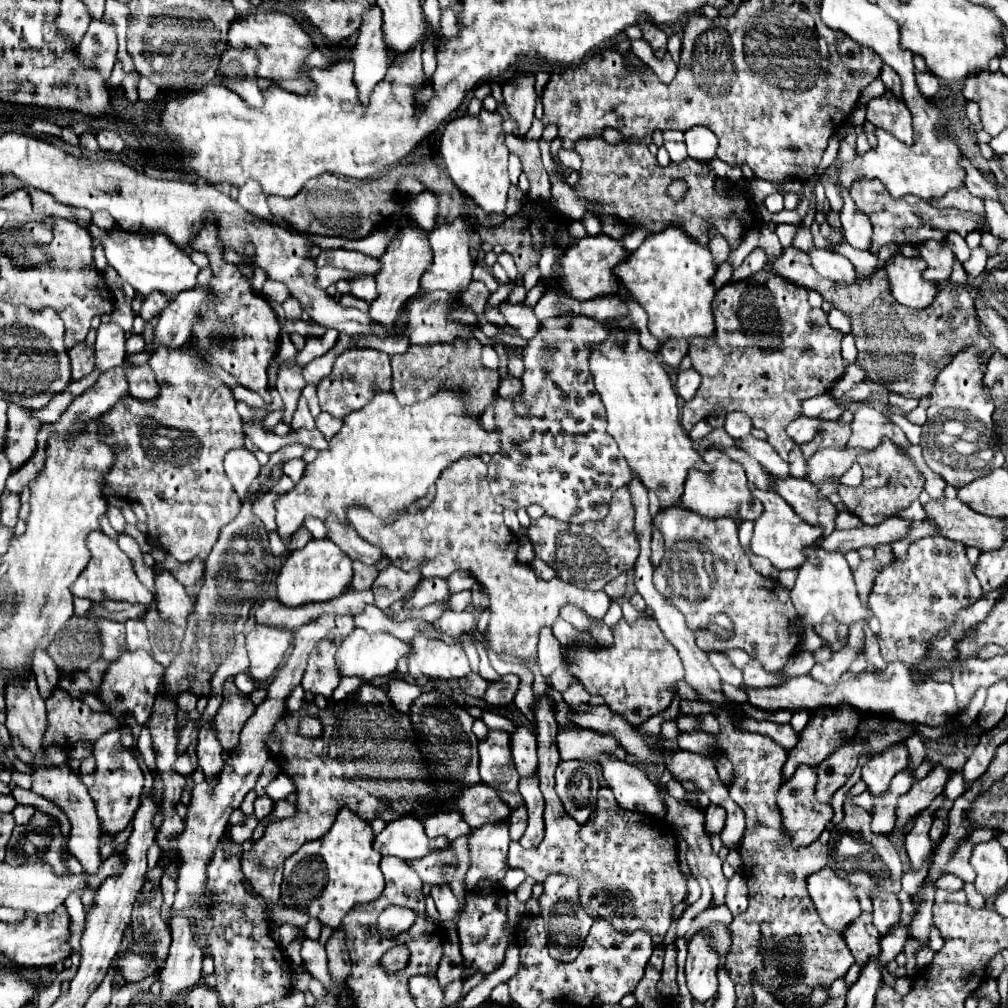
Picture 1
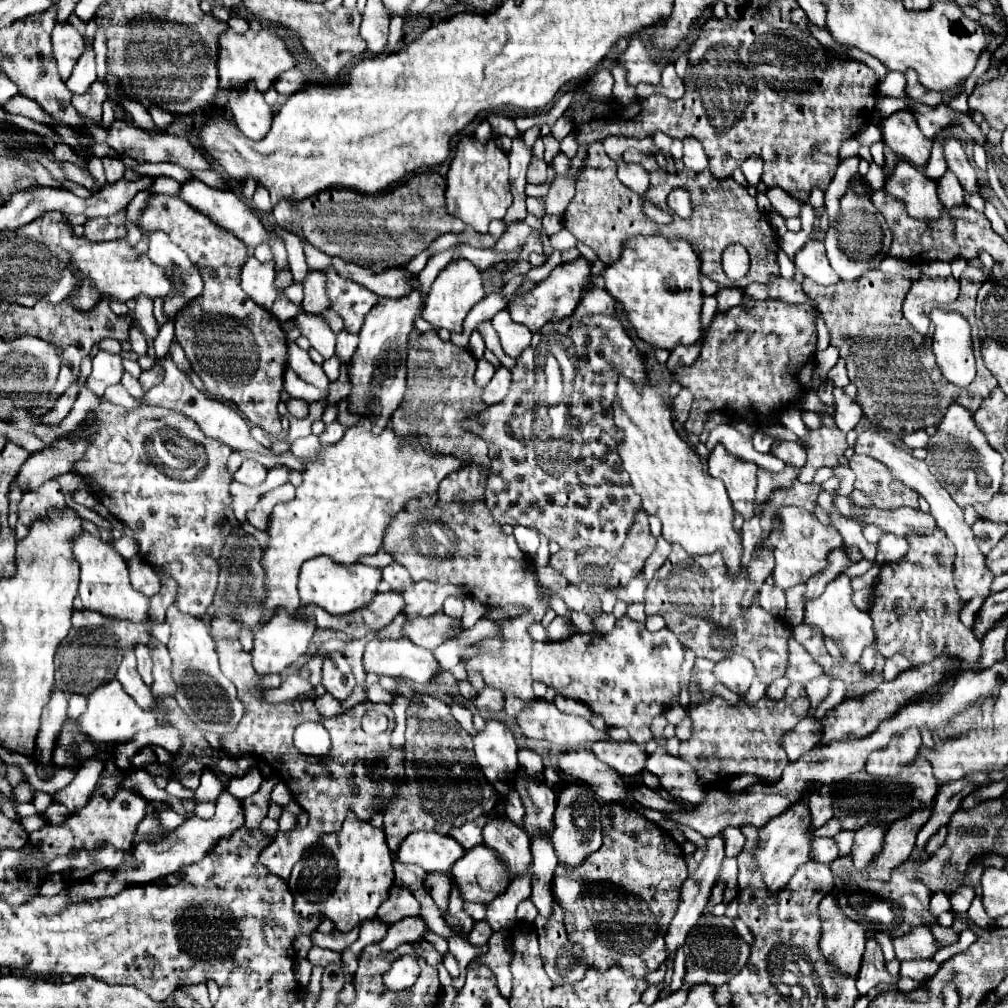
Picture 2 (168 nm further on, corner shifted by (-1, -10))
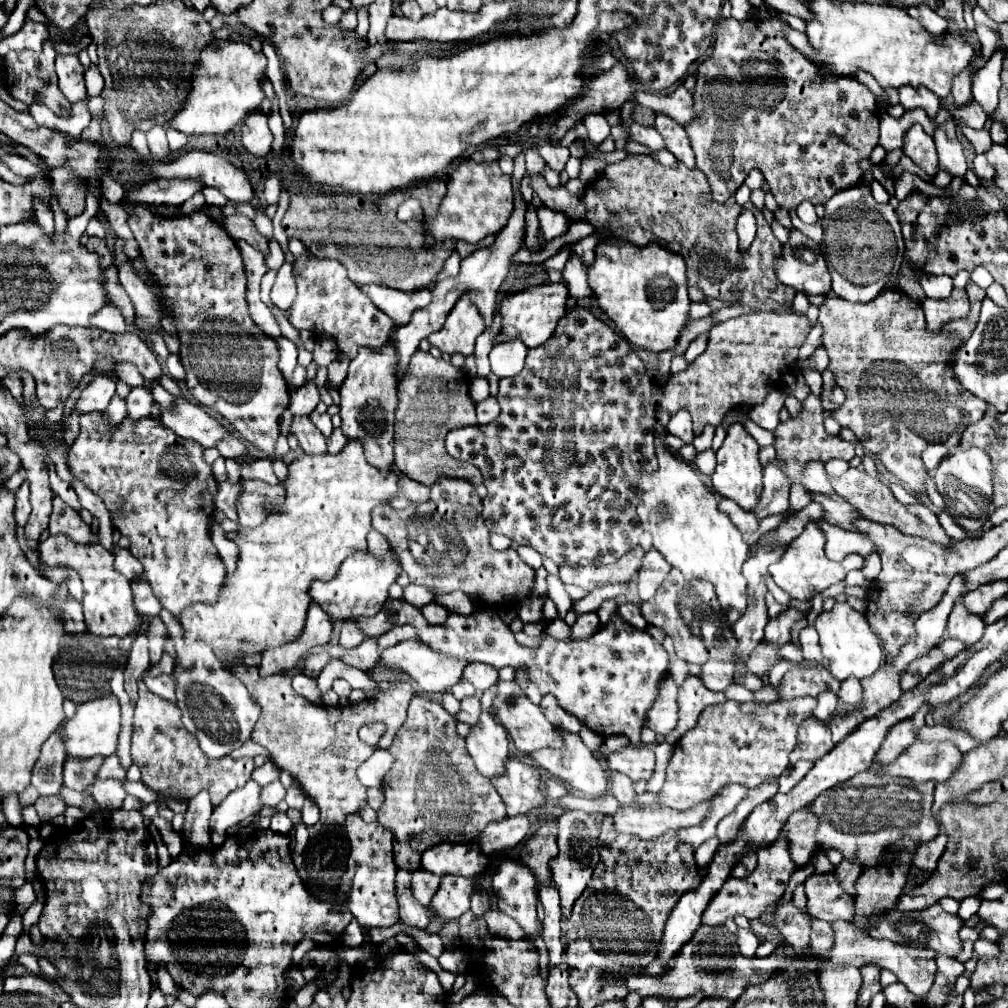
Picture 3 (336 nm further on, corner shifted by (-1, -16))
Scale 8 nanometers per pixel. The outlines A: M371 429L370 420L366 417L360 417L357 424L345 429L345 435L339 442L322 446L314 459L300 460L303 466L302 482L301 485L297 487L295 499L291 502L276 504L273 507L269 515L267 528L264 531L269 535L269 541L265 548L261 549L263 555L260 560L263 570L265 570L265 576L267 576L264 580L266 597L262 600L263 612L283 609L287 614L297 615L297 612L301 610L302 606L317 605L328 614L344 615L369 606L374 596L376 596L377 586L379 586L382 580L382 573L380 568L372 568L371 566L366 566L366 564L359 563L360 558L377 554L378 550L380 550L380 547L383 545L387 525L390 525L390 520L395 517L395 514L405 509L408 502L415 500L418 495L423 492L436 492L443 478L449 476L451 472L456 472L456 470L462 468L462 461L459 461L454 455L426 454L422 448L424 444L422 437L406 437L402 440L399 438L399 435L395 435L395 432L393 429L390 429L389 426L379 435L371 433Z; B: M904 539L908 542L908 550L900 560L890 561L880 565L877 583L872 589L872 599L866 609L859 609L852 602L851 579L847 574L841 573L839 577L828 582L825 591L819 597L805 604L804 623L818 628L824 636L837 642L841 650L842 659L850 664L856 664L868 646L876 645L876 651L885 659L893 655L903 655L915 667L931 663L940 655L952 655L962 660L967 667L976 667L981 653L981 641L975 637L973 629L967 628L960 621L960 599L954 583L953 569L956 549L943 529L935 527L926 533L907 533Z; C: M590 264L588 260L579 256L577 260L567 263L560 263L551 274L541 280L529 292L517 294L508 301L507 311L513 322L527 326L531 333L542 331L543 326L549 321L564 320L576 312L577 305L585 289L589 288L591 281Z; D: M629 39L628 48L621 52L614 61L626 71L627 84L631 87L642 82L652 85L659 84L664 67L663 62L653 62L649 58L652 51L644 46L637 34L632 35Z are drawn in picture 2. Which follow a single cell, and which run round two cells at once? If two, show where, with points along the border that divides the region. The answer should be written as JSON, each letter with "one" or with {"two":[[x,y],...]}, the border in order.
{"A":{"two":[[358,563],[339,564],[327,555],[309,558],[300,567],[297,577],[301,606]]},"B":{"two":[[866,608],[872,622],[875,643]]},"C":"one","D":"one"}

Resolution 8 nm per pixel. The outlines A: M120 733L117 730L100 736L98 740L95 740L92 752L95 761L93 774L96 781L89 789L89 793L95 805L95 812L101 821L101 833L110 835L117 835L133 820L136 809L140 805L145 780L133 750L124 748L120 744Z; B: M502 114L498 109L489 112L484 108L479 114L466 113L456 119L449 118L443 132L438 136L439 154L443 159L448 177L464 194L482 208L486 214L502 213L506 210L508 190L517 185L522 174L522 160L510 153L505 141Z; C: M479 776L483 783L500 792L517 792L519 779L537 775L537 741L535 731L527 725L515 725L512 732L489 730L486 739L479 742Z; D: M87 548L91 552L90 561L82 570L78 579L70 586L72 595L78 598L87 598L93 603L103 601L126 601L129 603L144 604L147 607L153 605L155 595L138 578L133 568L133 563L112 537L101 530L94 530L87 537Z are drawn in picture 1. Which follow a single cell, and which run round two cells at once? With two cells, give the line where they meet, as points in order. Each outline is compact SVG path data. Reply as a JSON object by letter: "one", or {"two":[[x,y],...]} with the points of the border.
{"A":"one","B":{"two":[[511,153],[508,156],[508,177],[511,184]]},"C":{"two":[[509,733],[509,748],[512,754],[512,761],[521,776]]},"D":"one"}

